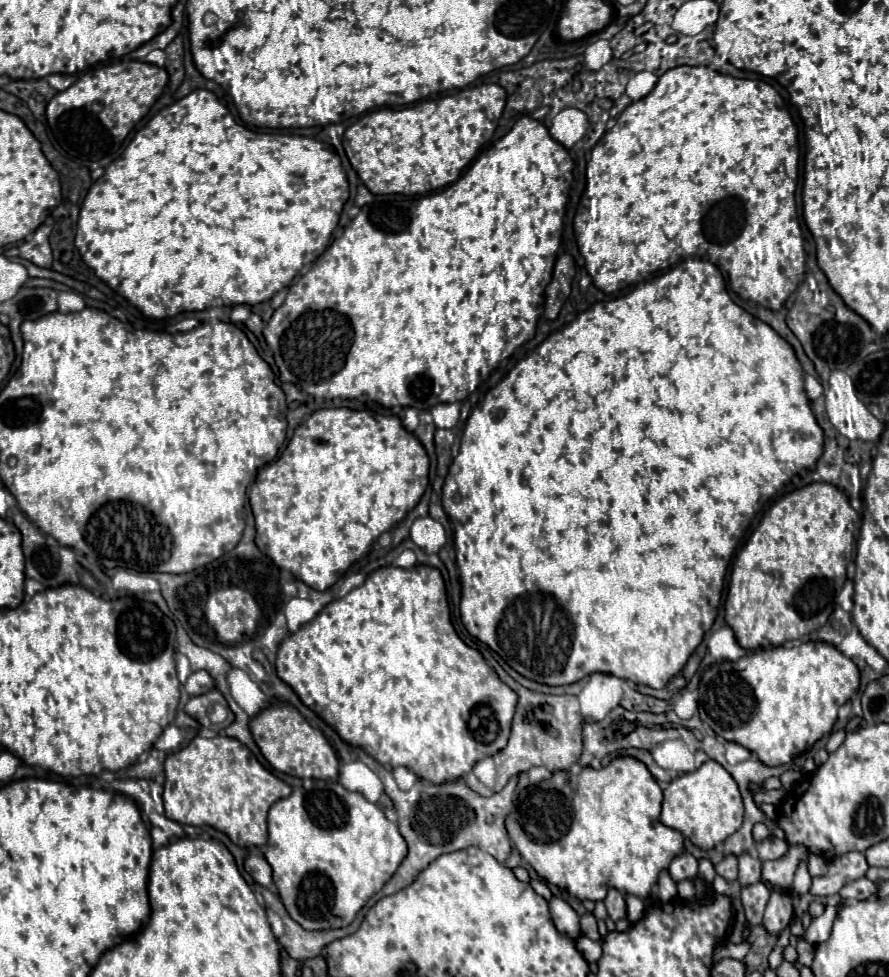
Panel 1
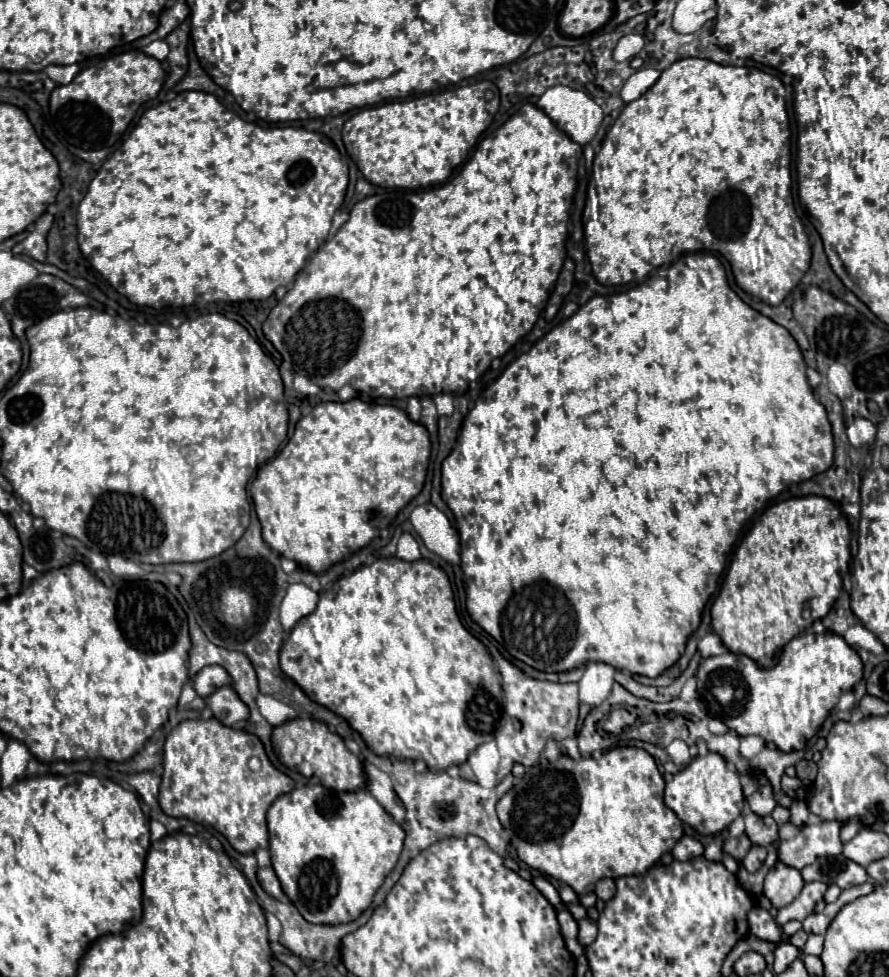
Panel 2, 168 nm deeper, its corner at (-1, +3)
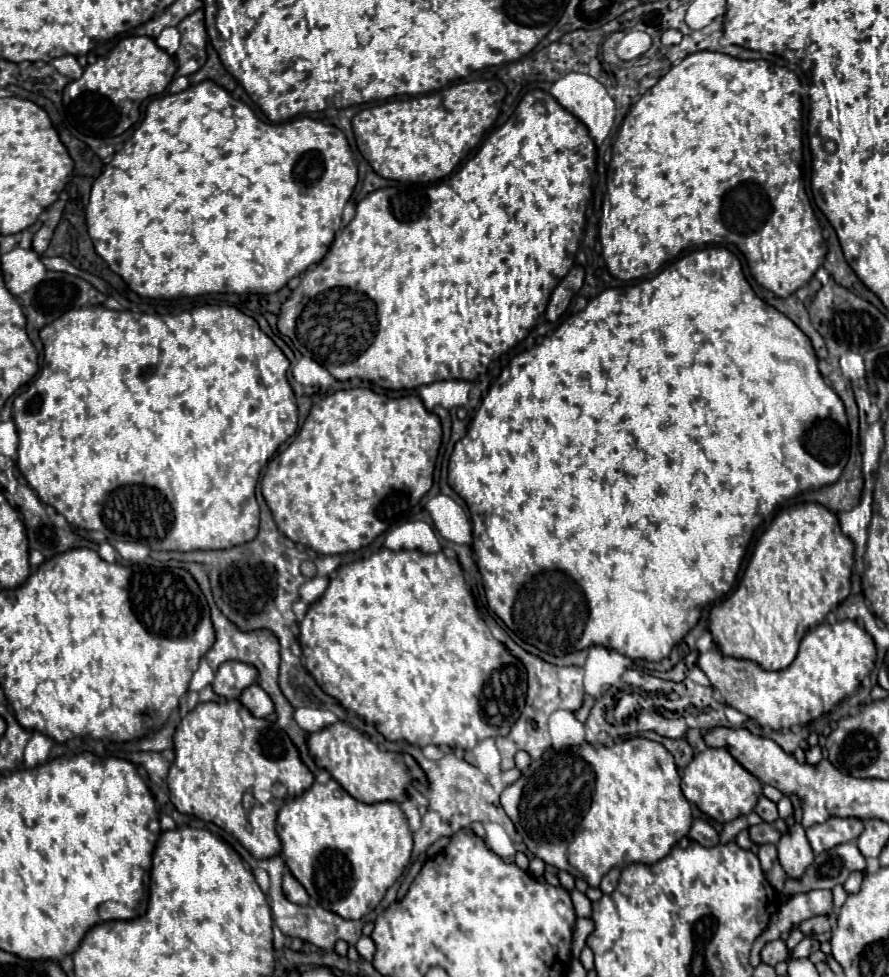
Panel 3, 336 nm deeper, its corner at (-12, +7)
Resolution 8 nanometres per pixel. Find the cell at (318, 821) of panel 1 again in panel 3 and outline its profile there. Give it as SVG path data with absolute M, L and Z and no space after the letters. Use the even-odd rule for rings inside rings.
M336 780L326 784L314 782L302 796L284 804L278 812L276 832L280 836L286 866L290 868L292 876L320 906L350 920L366 916L382 902L386 890L402 876L412 854L412 832L404 812L396 802L358 802Z

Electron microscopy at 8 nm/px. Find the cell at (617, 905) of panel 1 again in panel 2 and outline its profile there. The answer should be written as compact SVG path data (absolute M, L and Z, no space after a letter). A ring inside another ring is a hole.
M603 878L603 880L597 882L595 894L597 894L597 898L601 898L603 902L607 902L609 898L613 898L613 890L615 890L615 880L613 880L613 878Z

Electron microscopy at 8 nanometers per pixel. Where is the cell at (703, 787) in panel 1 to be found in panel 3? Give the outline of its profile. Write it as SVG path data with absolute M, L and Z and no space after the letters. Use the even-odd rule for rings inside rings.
M706 748L696 754L692 762L682 772L682 792L688 802L696 804L704 814L718 822L728 822L740 814L754 810L760 794L762 782L750 774L728 750L724 748Z

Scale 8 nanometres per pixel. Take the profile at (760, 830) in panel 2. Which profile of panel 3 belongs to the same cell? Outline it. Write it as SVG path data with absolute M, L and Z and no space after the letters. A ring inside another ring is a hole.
M762 796L762 798L758 800L758 804L756 804L754 810L762 816L764 822L774 822L774 820L778 820L778 808L776 808L776 802L768 800L766 796Z

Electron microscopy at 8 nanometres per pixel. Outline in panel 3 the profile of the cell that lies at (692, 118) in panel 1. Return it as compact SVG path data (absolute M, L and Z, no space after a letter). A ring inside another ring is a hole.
M694 52L688 54L680 64L672 66L652 88L648 88L640 100L630 108L624 118L616 142L612 146L612 162L608 170L608 194L602 202L600 217L600 242L602 256L608 270L620 280L638 280L642 276L656 274L666 262L678 258L684 250L700 248L702 244L734 244L746 258L756 282L772 290L780 298L788 298L802 288L826 258L826 242L822 238L820 224L812 212L810 200L802 184L802 100L798 76L782 66L766 60L738 60L720 52Z

